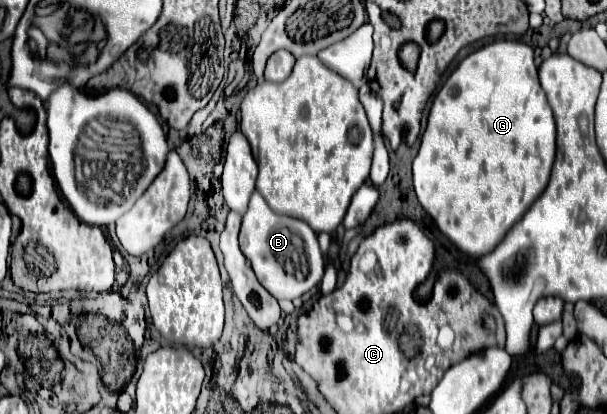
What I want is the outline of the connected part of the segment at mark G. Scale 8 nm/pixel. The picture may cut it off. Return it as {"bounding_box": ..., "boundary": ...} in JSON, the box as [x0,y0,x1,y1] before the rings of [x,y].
{"bounding_box":[413,41,555,257],"boundary":[[[495,41],[491,45],[481,47],[479,51],[467,55],[459,67],[449,75],[449,79],[443,83],[443,87],[439,89],[439,93],[433,99],[433,107],[429,111],[429,119],[427,119],[427,129],[423,133],[423,141],[421,141],[421,149],[413,161],[413,185],[415,185],[415,193],[419,197],[419,203],[423,205],[423,209],[433,217],[435,225],[439,227],[439,231],[451,241],[455,243],[463,253],[471,255],[471,257],[481,257],[491,253],[501,239],[505,237],[505,233],[525,215],[525,211],[533,205],[533,201],[545,191],[547,183],[549,183],[549,175],[551,175],[551,165],[555,159],[555,120],[551,107],[545,99],[545,93],[539,85],[537,79],[537,71],[535,71],[535,61],[533,61],[533,49],[521,41]]]}

